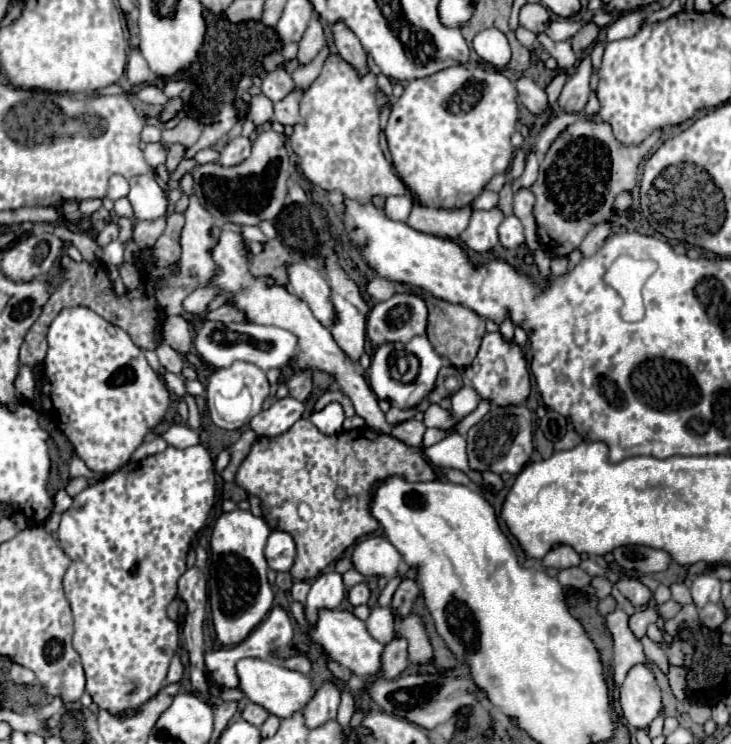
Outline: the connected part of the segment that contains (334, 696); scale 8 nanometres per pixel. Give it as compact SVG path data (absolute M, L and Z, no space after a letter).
M325 682L315 690L315 696L309 700L307 708L303 710L305 722L309 728L317 728L337 716L339 694L341 692L333 682Z

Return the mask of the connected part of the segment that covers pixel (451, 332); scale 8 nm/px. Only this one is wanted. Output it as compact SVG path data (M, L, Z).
M417 288L413 292L423 296L423 300L427 302L427 308L429 308L427 338L431 340L431 346L435 348L435 352L439 352L439 356L447 358L455 368L459 368L459 370L467 368L467 364L471 364L473 358L477 356L481 338L485 336L485 320L479 314L475 314L473 310L469 310L461 304L451 304L451 302L433 298L431 294L421 292Z

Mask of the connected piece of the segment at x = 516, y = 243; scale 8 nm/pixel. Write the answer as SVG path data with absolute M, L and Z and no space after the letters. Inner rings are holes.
M507 216L501 226L499 226L499 242L503 248L519 248L525 242L523 236L523 224L519 222L517 216Z

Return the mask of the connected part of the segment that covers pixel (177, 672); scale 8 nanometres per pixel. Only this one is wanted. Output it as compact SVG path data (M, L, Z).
M173 656L171 660L171 666L169 666L169 674L167 674L167 682L173 684L173 682L179 682L183 676L183 664L179 660L179 656Z

